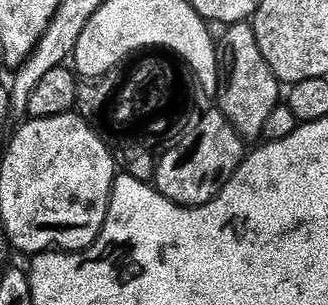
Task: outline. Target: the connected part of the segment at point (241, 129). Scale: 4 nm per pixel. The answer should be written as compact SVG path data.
M252 22L235 23L224 31L225 36L219 39L219 110L241 136L252 141L261 135L271 109L282 102L283 87L275 73L271 73L267 61L263 61L263 53L259 53Z

